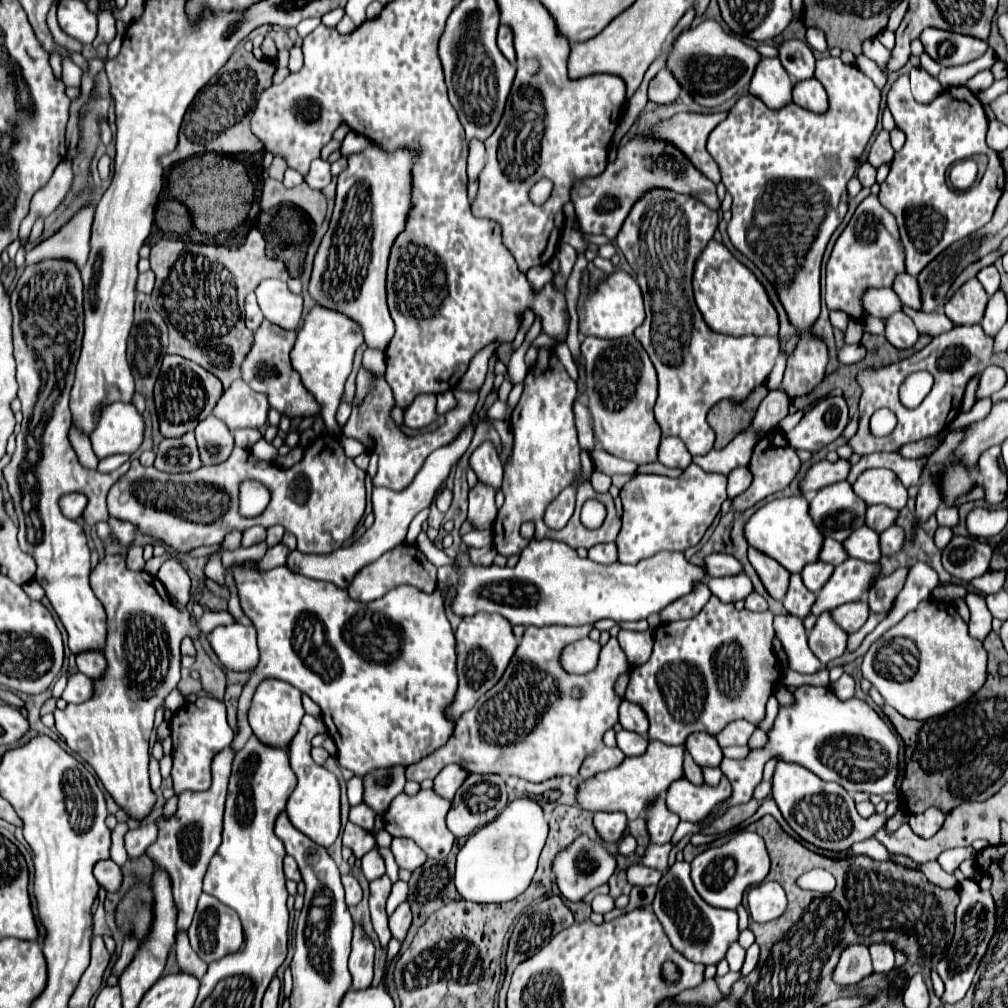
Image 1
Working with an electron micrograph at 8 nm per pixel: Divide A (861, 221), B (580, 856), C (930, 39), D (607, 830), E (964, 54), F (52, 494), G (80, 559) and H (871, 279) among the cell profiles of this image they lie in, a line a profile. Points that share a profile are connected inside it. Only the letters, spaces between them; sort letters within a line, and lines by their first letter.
A H
B
C E
D
F G

